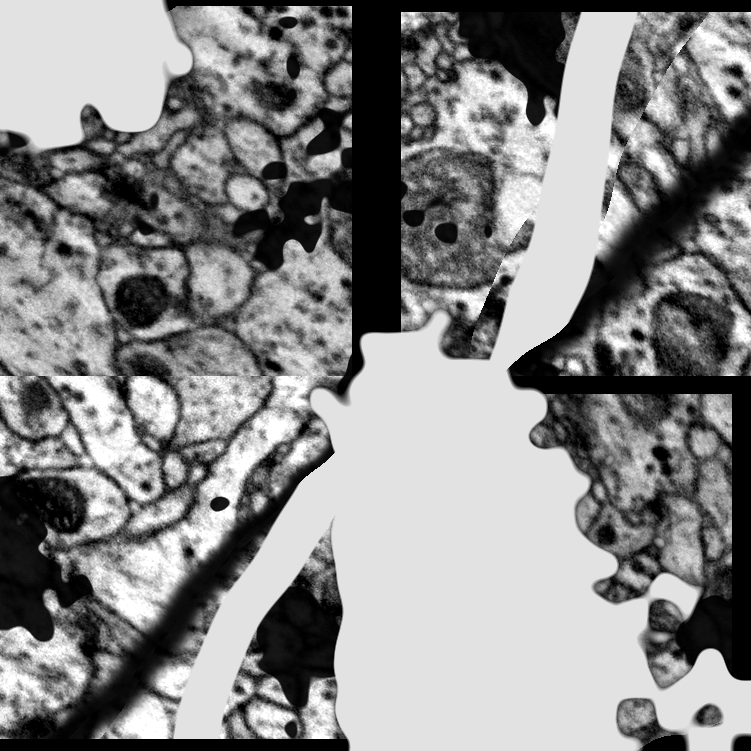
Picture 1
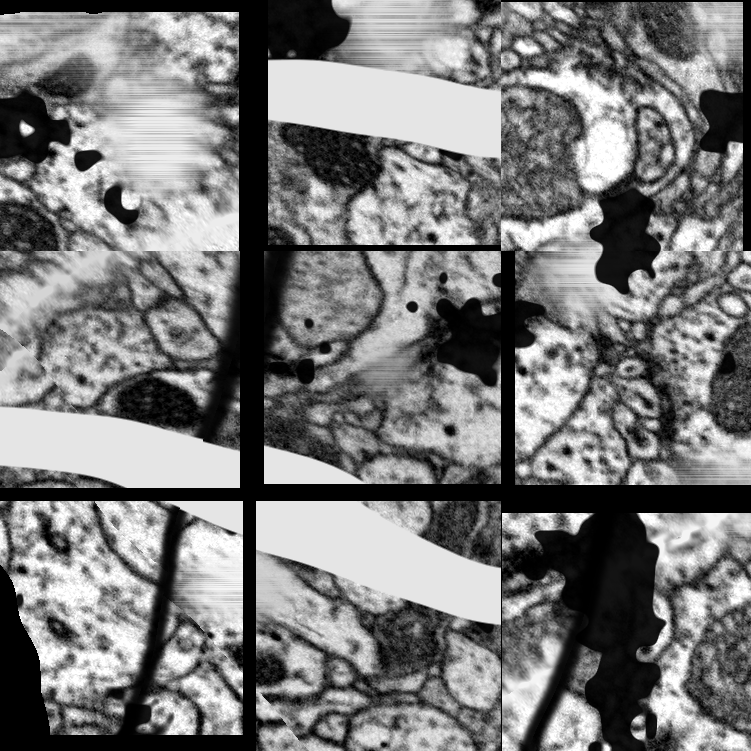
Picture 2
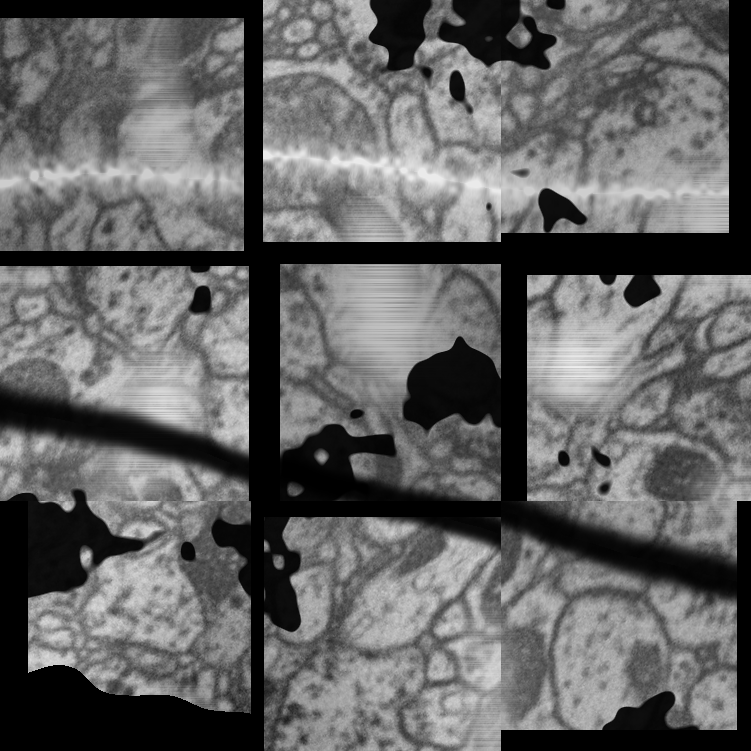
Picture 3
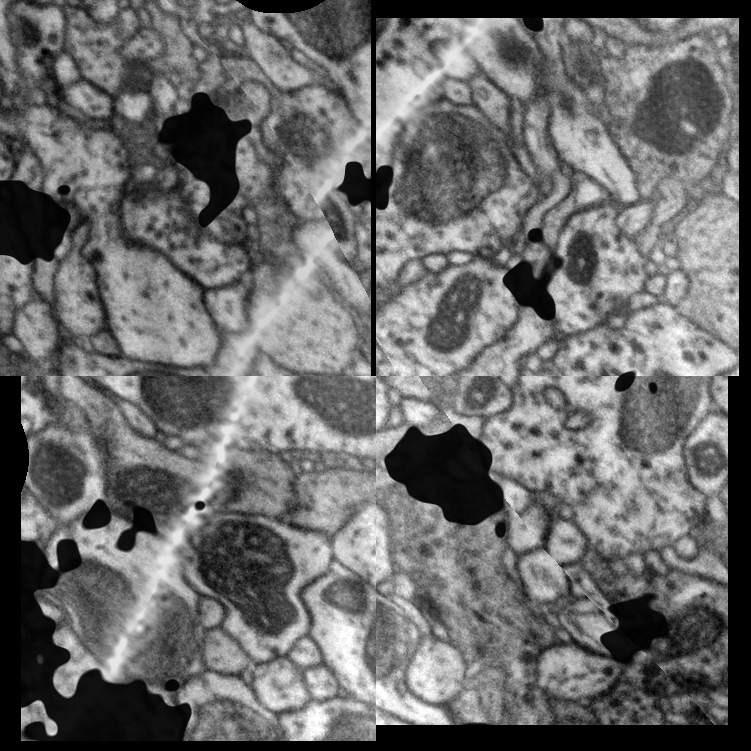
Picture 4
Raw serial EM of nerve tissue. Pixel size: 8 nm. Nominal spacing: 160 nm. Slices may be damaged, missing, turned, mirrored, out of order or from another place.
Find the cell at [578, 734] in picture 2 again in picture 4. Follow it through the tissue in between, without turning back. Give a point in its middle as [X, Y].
[188, 397]

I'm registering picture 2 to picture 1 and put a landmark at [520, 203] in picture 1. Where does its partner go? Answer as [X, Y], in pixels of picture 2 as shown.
[602, 150]

